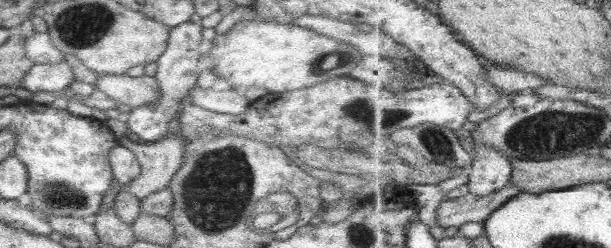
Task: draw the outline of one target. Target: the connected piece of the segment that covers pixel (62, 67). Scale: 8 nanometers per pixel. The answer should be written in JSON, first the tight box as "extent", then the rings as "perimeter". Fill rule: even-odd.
{"extent":[19,61,72,95],"perimeter":[[[66,61],[56,64],[34,63],[23,74],[19,87],[28,92],[53,92],[58,95],[72,82],[72,76]]]}

